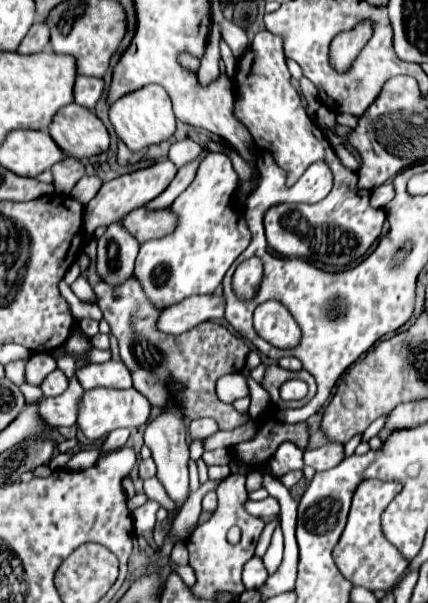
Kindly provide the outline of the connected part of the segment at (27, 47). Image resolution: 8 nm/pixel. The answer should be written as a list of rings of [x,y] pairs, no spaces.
[[[36,22],[30,32],[26,34],[26,38],[22,40],[18,52],[20,54],[34,54],[34,52],[42,52],[46,50],[50,44],[50,28],[44,22]]]

